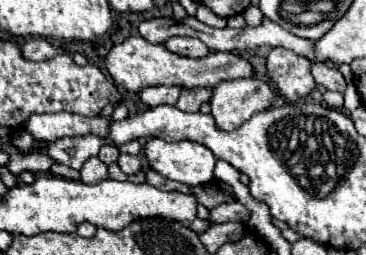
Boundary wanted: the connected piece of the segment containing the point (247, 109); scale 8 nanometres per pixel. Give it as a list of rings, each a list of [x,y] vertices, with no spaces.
[[[258,78],[224,80],[214,88],[210,100],[212,116],[220,130],[236,130],[256,112],[268,110],[276,102],[276,92]]]

